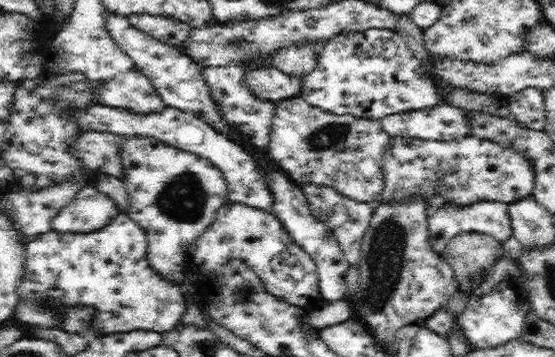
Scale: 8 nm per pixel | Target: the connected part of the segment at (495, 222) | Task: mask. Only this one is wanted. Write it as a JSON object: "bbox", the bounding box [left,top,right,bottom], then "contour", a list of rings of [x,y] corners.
{"bbox":[428,202,514,256],"contour":[[[480,202],[463,208],[444,206],[431,212],[428,218],[428,246],[438,256],[444,256],[448,244],[457,235],[470,233],[488,234],[502,243],[508,241],[514,235],[509,203]]]}

